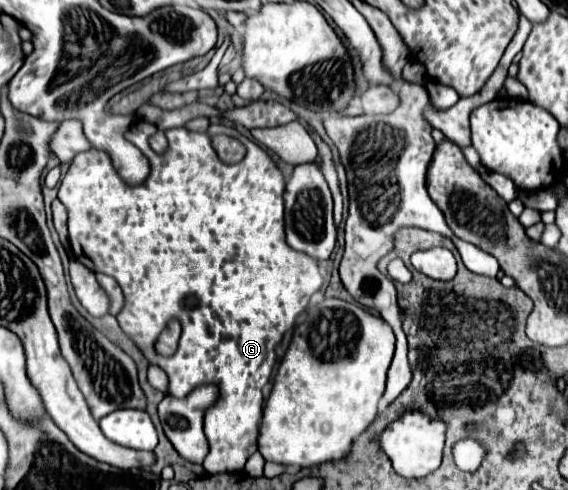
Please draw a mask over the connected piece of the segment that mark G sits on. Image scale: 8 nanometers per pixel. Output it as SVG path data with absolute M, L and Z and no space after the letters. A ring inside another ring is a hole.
M138 119L126 131L126 139L150 161L150 175L144 183L128 185L116 173L106 153L88 149L72 159L60 183L58 199L68 209L68 239L74 257L90 271L110 275L118 281L126 305L116 319L148 361L166 371L168 395L182 399L200 383L216 383L220 387L216 407L204 415L204 433L210 451L202 465L208 473L234 473L242 471L248 457L256 451L262 421L262 387L270 381L276 347L284 333L296 325L296 317L308 307L310 297L322 287L322 275L316 259L294 251L284 241L282 193L286 181L264 149L240 135L234 127L210 125L206 133L194 133L186 127L168 129L168 149L156 153L148 143L154 133L156 127L152 123ZM220 133L242 141L246 157L240 163L224 165L218 159L212 137ZM186 297L196 297L196 303L192 307L186 305ZM172 317L178 317L182 323L178 349L172 357L154 357L154 343Z

